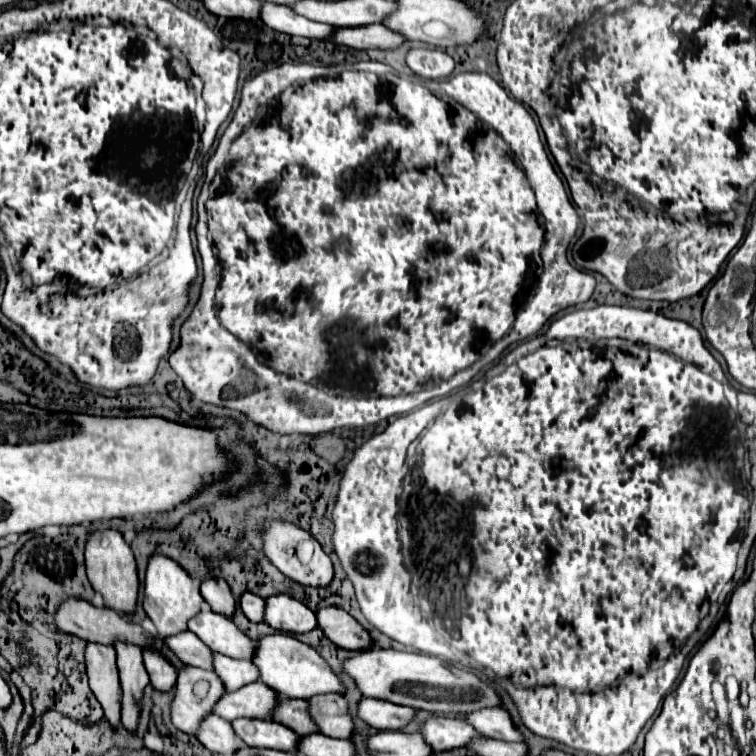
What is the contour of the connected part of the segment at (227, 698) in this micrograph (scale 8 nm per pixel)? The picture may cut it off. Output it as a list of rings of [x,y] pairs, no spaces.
[[[254,682],[236,692],[226,692],[224,698],[214,706],[214,714],[230,722],[236,718],[272,720],[272,710],[276,706],[276,700],[278,692],[274,692],[262,682]]]

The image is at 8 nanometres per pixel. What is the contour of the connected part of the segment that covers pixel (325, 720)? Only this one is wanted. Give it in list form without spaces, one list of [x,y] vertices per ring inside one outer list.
[[[322,694],[308,700],[310,714],[320,726],[320,732],[330,738],[350,740],[354,734],[354,718],[348,712],[348,702],[336,694]]]

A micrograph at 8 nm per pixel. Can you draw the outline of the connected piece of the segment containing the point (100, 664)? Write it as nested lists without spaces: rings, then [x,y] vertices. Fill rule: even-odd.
[[[88,644],[86,648],[86,670],[90,688],[104,708],[104,716],[112,728],[120,726],[120,680],[116,666],[116,650],[112,646]]]

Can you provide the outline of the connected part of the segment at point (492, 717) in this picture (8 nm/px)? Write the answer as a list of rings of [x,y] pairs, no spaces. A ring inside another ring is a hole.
[[[484,708],[464,716],[478,732],[506,742],[524,742],[524,736],[516,728],[512,716],[502,708]]]

